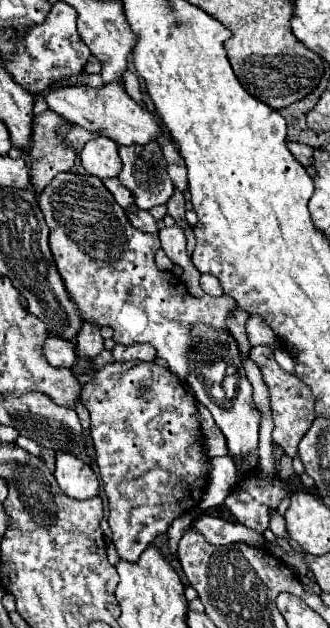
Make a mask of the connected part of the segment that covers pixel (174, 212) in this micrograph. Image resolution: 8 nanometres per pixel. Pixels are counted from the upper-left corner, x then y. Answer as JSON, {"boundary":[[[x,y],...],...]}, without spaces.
{"boundary":[[[173,192],[173,196],[167,202],[167,214],[175,218],[177,226],[181,226],[183,230],[187,228],[187,220],[185,220],[185,198],[183,198],[183,194]]]}

